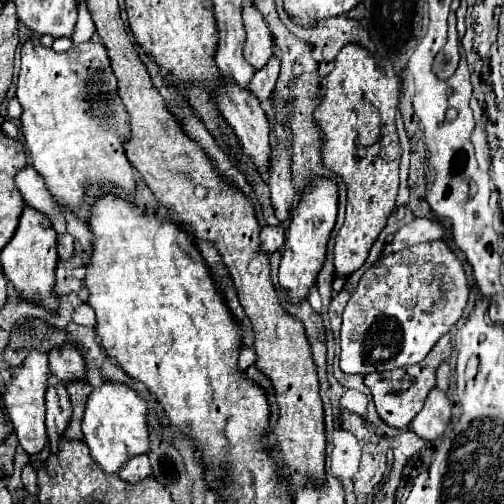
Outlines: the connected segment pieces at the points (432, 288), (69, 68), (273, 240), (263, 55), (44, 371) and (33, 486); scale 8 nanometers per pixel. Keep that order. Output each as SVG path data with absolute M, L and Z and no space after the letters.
M443 240L417 244L413 248L405 248L401 252L381 256L361 278L357 290L347 302L343 312L343 328L341 328L341 370L345 374L371 374L385 372L409 364L421 362L431 346L451 330L451 326L463 316L465 304L469 296L467 276L463 272L463 264L449 250Z
M33 36L21 48L21 70L17 80L17 100L23 106L21 132L33 158L33 168L45 178L51 196L63 212L79 208L87 186L113 184L125 192L135 192L135 172L123 150L125 136L129 134L127 112L117 92L107 90L109 84L117 84L117 80L103 44L85 42L59 54L53 48L45 48L39 36Z
M265 226L261 230L259 240L261 240L263 254L271 256L273 252L277 252L283 246L283 242L285 242L285 230L281 230L281 226Z
M247 4L243 8L243 20L247 30L243 56L255 70L261 70L261 66L267 66L269 58L273 56L273 36L269 34L267 22L255 6Z
M31 350L23 366L13 374L7 394L5 394L5 408L13 420L19 444L23 450L33 456L39 454L47 442L45 434L45 390L47 390L47 376L49 376L49 366L47 366L47 354L39 350Z
M27 464L23 468L23 484L25 484L25 490L31 494L31 496L37 496L37 472L33 470L31 464Z

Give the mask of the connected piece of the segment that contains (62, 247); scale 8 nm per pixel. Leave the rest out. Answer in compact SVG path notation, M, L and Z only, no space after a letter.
M59 234L57 254L59 254L59 260L67 260L73 256L73 236L71 234Z

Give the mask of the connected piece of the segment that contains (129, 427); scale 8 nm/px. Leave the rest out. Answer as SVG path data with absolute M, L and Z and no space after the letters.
M105 382L105 386L95 388L91 392L83 418L83 434L85 444L91 450L91 458L101 466L101 470L117 474L129 458L149 452L151 444L149 444L147 414L149 414L147 402L123 384Z

